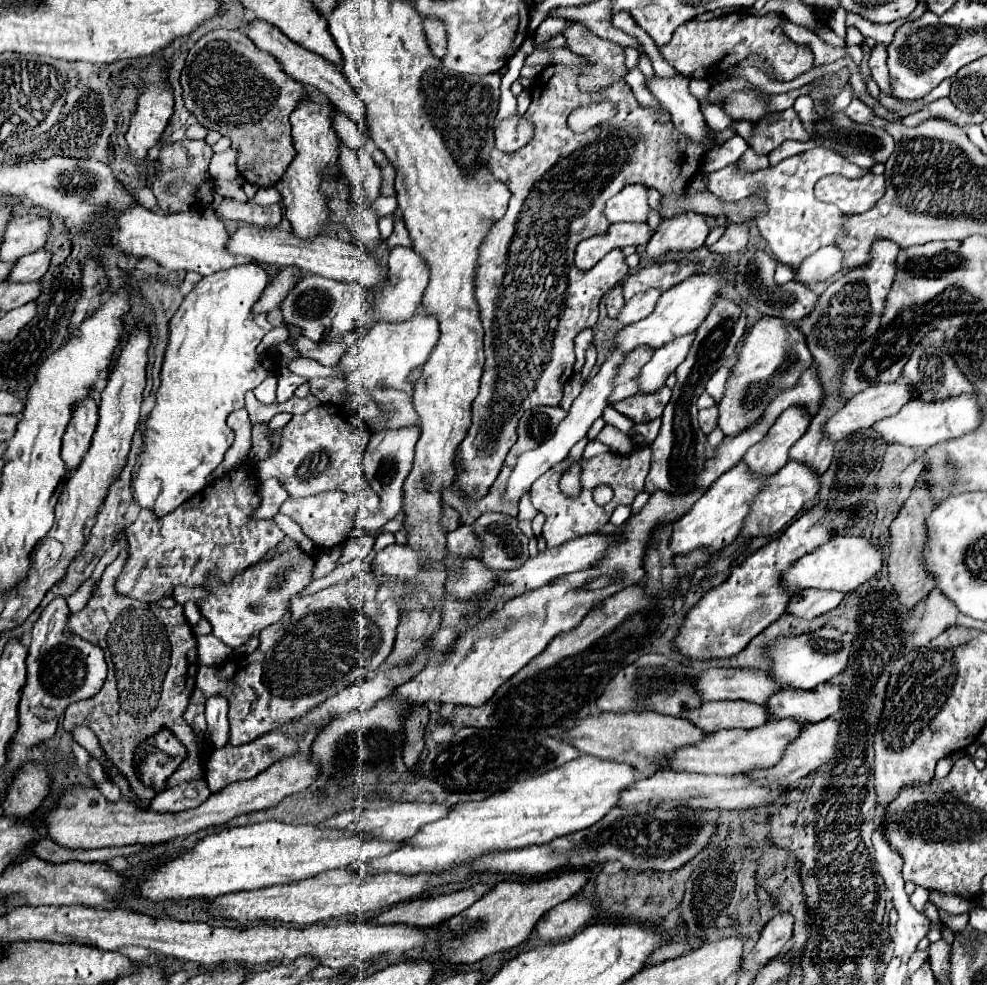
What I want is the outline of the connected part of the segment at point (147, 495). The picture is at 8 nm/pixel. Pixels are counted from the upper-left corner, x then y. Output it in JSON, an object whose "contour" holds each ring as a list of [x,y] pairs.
{"contour":[[[248,263],[248,265],[236,265],[236,267],[230,267],[226,271],[218,271],[210,277],[202,277],[200,283],[184,297],[180,309],[176,311],[176,315],[170,319],[170,341],[168,341],[168,347],[166,347],[166,353],[164,353],[164,363],[162,363],[162,371],[160,371],[160,387],[156,391],[156,405],[152,407],[152,411],[148,413],[146,417],[146,423],[144,423],[144,433],[142,433],[142,451],[138,455],[138,471],[134,475],[134,481],[132,481],[132,493],[138,501],[138,505],[142,509],[150,509],[156,517],[164,517],[168,513],[172,513],[180,503],[188,501],[192,495],[196,495],[198,491],[204,489],[204,485],[208,483],[210,475],[214,473],[214,469],[222,463],[224,459],[224,453],[230,449],[232,441],[234,441],[234,433],[230,431],[230,427],[226,425],[226,417],[236,411],[236,409],[242,409],[244,407],[244,395],[246,391],[250,389],[256,389],[266,377],[270,375],[276,375],[276,359],[272,359],[272,355],[268,353],[258,353],[256,347],[260,345],[262,337],[272,329],[272,325],[268,325],[268,319],[264,313],[256,313],[252,311],[254,303],[260,299],[262,291],[266,289],[268,285],[268,275],[266,271],[260,267],[260,265],[254,265],[254,263]]]}

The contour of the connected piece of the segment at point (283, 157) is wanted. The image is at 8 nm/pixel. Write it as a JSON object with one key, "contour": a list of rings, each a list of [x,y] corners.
{"contour":[[[216,29],[206,33],[186,57],[186,65],[180,75],[184,107],[204,125],[206,129],[216,129],[220,135],[228,135],[232,145],[240,149],[238,171],[246,177],[248,183],[256,187],[272,187],[276,185],[286,169],[290,167],[292,159],[296,157],[294,141],[292,141],[292,127],[290,127],[290,113],[296,109],[298,101],[310,97],[304,83],[292,79],[284,73],[280,61],[266,51],[260,51],[246,35],[240,31],[230,29]]]}

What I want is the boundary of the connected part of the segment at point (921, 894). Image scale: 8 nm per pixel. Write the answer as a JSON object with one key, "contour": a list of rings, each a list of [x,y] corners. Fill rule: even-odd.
{"contour":[[[916,885],[914,893],[910,895],[910,901],[912,901],[912,905],[914,905],[918,911],[922,911],[924,903],[928,901],[928,889],[924,889],[924,887],[918,887],[918,885]]]}

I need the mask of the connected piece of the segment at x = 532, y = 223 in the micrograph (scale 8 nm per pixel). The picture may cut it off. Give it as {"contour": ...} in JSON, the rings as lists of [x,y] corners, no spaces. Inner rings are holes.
{"contour":[[[550,65],[550,67],[546,67],[546,69],[540,73],[540,77],[534,81],[532,89],[530,89],[532,103],[530,103],[530,107],[528,107],[528,111],[526,111],[526,115],[524,115],[524,117],[534,125],[534,137],[532,137],[532,141],[530,141],[528,145],[524,145],[520,151],[510,153],[510,155],[492,149],[490,159],[488,159],[488,167],[490,167],[494,179],[506,183],[508,189],[512,191],[512,197],[510,197],[510,205],[508,205],[508,211],[506,211],[504,219],[496,221],[496,223],[490,227],[488,235],[484,237],[484,241],[482,241],[482,245],[480,245],[478,267],[476,267],[476,277],[474,277],[474,285],[476,285],[474,297],[476,297],[476,303],[478,303],[478,309],[480,309],[480,321],[482,321],[482,327],[484,327],[486,365],[484,365],[482,383],[480,383],[480,393],[478,393],[478,397],[476,397],[474,403],[472,403],[472,413],[474,413],[474,415],[472,415],[472,427],[470,427],[470,431],[468,431],[468,435],[466,435],[466,439],[464,439],[464,443],[458,447],[458,459],[460,459],[460,467],[462,467],[462,469],[460,469],[460,473],[456,475],[456,479],[454,479],[454,485],[462,491],[462,495],[466,495],[466,497],[470,497],[470,499],[480,499],[480,497],[484,497],[484,495],[488,493],[488,489],[492,487],[492,483],[496,481],[496,477],[498,477],[498,473],[500,473],[500,469],[502,469],[502,463],[504,463],[504,459],[506,459],[506,453],[510,451],[510,447],[512,447],[512,445],[516,443],[516,439],[518,439],[516,427],[518,427],[520,417],[522,417],[528,409],[532,409],[532,407],[538,407],[538,405],[558,405],[558,403],[560,403],[564,383],[566,383],[566,381],[572,377],[572,373],[574,373],[574,371],[572,371],[572,365],[574,365],[574,337],[576,337],[582,329],[592,327],[592,325],[596,323],[596,319],[598,319],[598,303],[600,303],[602,295],[604,295],[606,291],[610,291],[616,283],[624,281],[624,277],[628,275],[628,265],[626,265],[625,256],[619,248],[608,253],[596,264],[594,269],[590,269],[590,271],[580,271],[580,269],[574,265],[574,249],[576,249],[576,245],[578,245],[584,237],[602,235],[602,233],[608,231],[610,223],[608,223],[608,219],[602,215],[604,205],[606,205],[606,201],[608,201],[612,195],[616,195],[624,185],[632,185],[632,183],[648,185],[648,187],[658,189],[662,195],[668,195],[668,193],[684,193],[684,189],[686,189],[688,181],[692,179],[692,175],[698,173],[698,163],[700,163],[700,157],[702,157],[702,153],[704,153],[704,147],[700,147],[700,145],[696,145],[696,143],[690,143],[690,139],[686,139],[684,135],[680,135],[680,133],[676,131],[676,127],[672,127],[672,123],[660,123],[654,109],[642,107],[642,105],[634,99],[632,89],[628,87],[628,83],[626,83],[624,79],[618,81],[618,83],[614,83],[612,87],[608,87],[608,89],[602,91],[602,93],[580,93],[580,91],[578,91],[578,85],[576,85],[576,79],[578,79],[578,75],[580,75],[582,69],[584,69],[584,67],[572,67],[572,69],[570,69],[570,67],[562,67],[562,65]],[[602,99],[604,99],[604,101],[612,101],[612,103],[618,105],[618,113],[616,113],[610,121],[606,121],[606,123],[602,123],[602,125],[598,125],[598,127],[594,127],[594,129],[582,133],[582,135],[574,133],[574,131],[566,125],[566,119],[568,119],[568,115],[570,115],[574,109],[582,107],[582,105],[588,105],[588,101],[602,101]]]}

